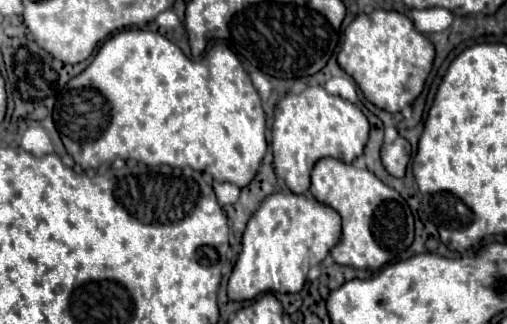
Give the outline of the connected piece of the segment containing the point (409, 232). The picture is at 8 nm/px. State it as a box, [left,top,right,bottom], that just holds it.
[310,157,414,271]

